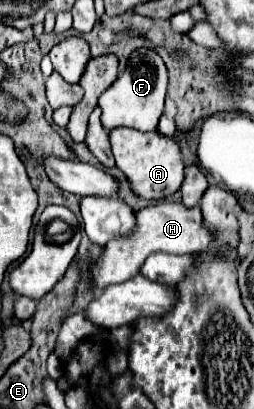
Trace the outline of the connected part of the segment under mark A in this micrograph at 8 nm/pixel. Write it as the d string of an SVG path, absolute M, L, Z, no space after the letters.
M115 127L109 131L111 151L115 155L117 167L127 175L133 191L145 199L161 199L173 195L183 181L183 159L179 145L173 137L165 137L159 131L135 131L129 127Z

